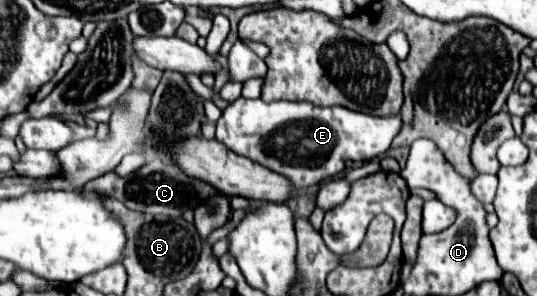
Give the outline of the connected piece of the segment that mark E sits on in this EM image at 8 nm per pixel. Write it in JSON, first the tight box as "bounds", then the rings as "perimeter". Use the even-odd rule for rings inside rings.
{"bounds":[216,97,400,189],"perimeter":[[[240,97],[222,111],[216,123],[216,139],[230,151],[282,173],[298,189],[308,189],[326,177],[342,173],[348,159],[364,163],[384,155],[400,129],[400,115],[376,117],[346,107],[318,107],[308,101],[266,103],[262,99]]]}

